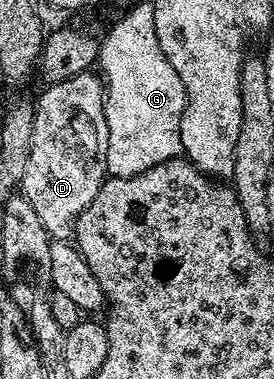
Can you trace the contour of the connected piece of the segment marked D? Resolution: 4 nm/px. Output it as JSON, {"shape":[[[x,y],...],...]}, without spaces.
{"shape":[[[86,71],[68,81],[54,82],[35,101],[31,155],[19,189],[35,207],[50,238],[58,241],[68,242],[73,237],[78,215],[99,195],[107,177],[106,86],[96,75]]]}

